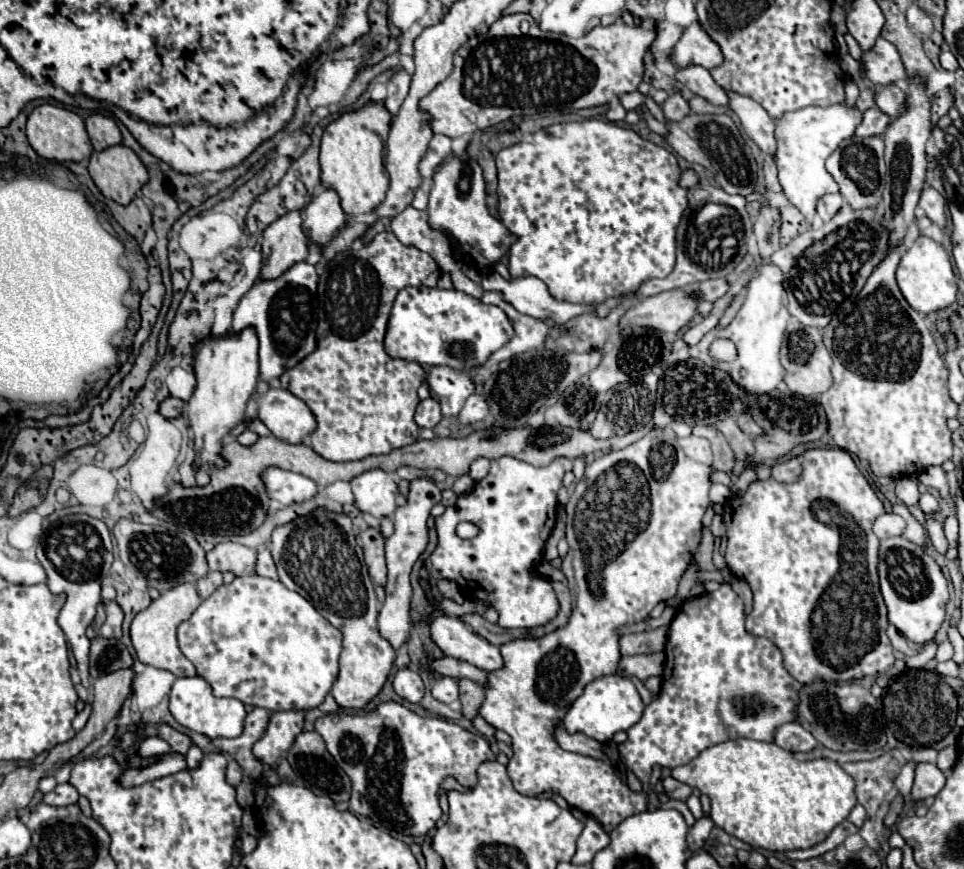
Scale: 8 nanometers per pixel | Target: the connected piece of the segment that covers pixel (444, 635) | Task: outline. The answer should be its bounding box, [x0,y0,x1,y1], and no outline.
[430,617,504,671]

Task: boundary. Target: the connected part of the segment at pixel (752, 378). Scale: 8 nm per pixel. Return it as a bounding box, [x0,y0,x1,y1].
[690,263,790,395]

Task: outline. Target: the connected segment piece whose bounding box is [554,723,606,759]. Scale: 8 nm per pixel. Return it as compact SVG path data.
M558 723L554 727L554 741L564 749L564 751L572 751L572 753L580 753L580 755L588 755L588 757L596 757L596 759L606 759L606 755L602 753L602 745L596 739L590 739L584 733L574 733L570 735L562 723Z

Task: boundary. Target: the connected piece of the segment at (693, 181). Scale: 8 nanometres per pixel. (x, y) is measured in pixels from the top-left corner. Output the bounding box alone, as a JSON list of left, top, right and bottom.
[678,169,698,189]

